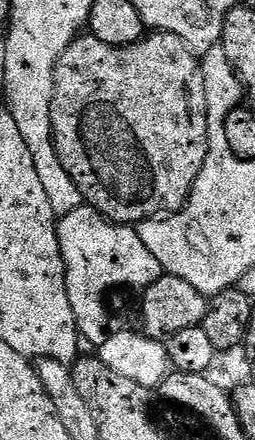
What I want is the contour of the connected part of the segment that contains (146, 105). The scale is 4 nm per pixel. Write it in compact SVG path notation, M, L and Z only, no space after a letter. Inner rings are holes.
M150 33L133 46L112 46L103 44L103 40L92 36L78 36L59 56L53 69L53 99L51 100L51 128L53 129L53 147L61 161L61 167L75 184L82 196L84 205L94 206L102 218L118 224L140 224L156 220L162 216L176 214L185 207L199 172L209 155L209 132L207 120L207 99L203 88L203 72L198 55L189 46L173 34Z

